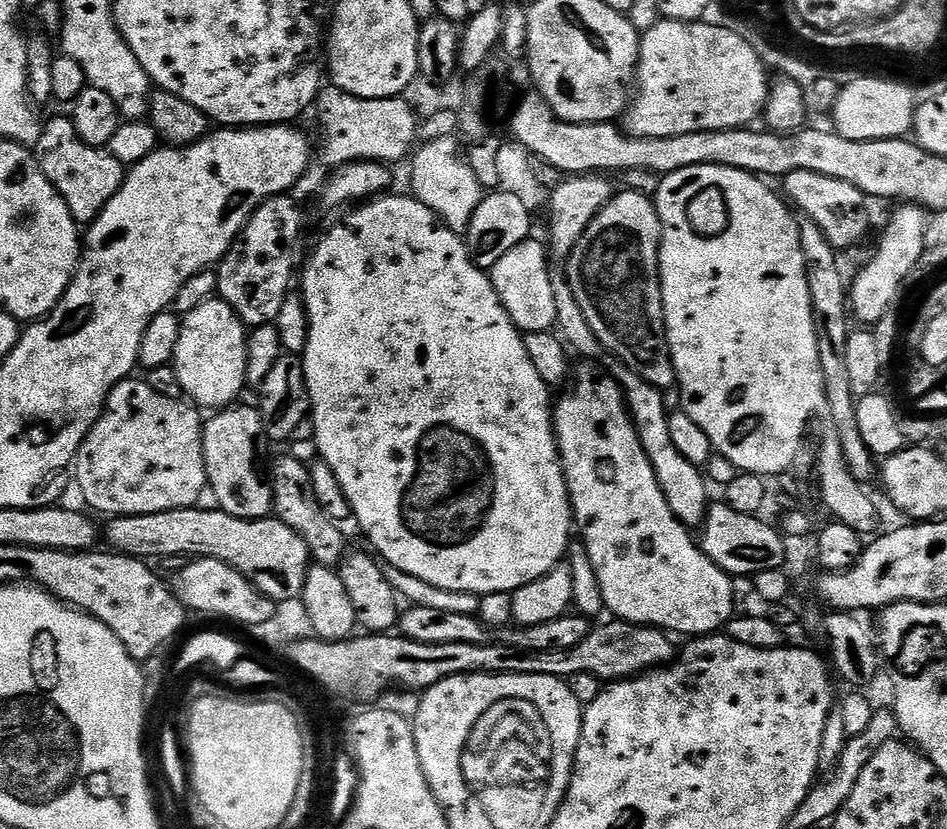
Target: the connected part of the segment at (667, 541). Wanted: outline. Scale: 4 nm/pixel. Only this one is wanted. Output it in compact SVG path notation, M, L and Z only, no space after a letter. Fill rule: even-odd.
M580 362L577 368L575 365L574 371L570 376L570 383L563 389L563 391L565 390L564 397L555 401L552 427L556 430L556 449L560 452L560 465L564 471L568 497L572 503L574 524L578 529L579 539L590 554L590 562L594 566L594 574L598 574L598 586L602 586L604 607L609 613L612 611L611 615L615 619L627 620L630 624L648 624L651 628L662 628L669 634L681 632L684 638L695 638L719 633L734 615L734 609L732 609L733 577L722 571L701 550L699 543L694 539L693 533L685 528L684 523L670 510L670 506L658 486L658 478L654 474L654 466L650 466L650 458L646 458L646 450L642 450L642 442L638 442L638 434L634 430L632 415L628 412L628 403L624 401L624 391L621 390L620 383L605 369L603 372L600 367L601 365L596 362Z

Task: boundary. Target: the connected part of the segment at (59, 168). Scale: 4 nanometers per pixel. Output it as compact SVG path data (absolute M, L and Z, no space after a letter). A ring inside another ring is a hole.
M67 115L43 121L40 137L34 146L34 155L42 174L46 174L54 190L58 190L70 214L80 226L91 224L100 215L106 202L118 194L126 175L126 165L118 162L118 158L114 158L114 154L107 148L95 148L78 138Z

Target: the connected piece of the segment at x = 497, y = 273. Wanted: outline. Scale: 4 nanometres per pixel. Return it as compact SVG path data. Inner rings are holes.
M529 238L514 246L514 250L506 250L502 258L492 269L492 285L514 326L521 333L547 332L556 322L556 303L554 302L554 286L552 285L552 272L548 268L550 252L543 243L536 238Z

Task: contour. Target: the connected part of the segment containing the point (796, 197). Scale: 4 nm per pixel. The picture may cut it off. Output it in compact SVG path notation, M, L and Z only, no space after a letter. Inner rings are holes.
M794 170L783 177L782 184L785 192L783 195L793 205L796 203L803 215L818 222L822 234L826 234L833 248L843 250L863 238L868 228L868 208L864 205L864 192L858 190L858 186L850 186L850 182L842 182L838 178L826 178L826 174L814 174L810 170Z

